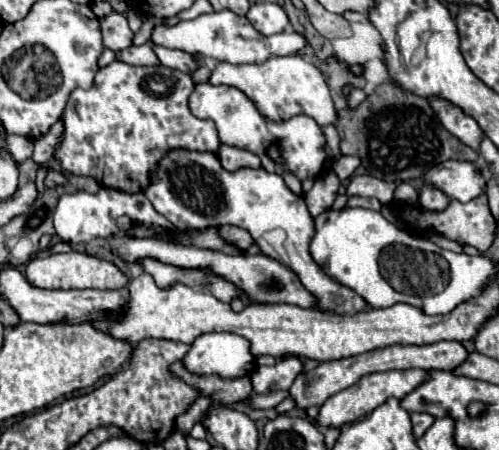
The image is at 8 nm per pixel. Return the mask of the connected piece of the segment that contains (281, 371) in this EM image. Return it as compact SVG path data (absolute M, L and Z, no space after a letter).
M283 357L273 367L257 367L251 373L253 391L269 393L273 389L289 389L301 371L303 371L303 361L297 357Z

